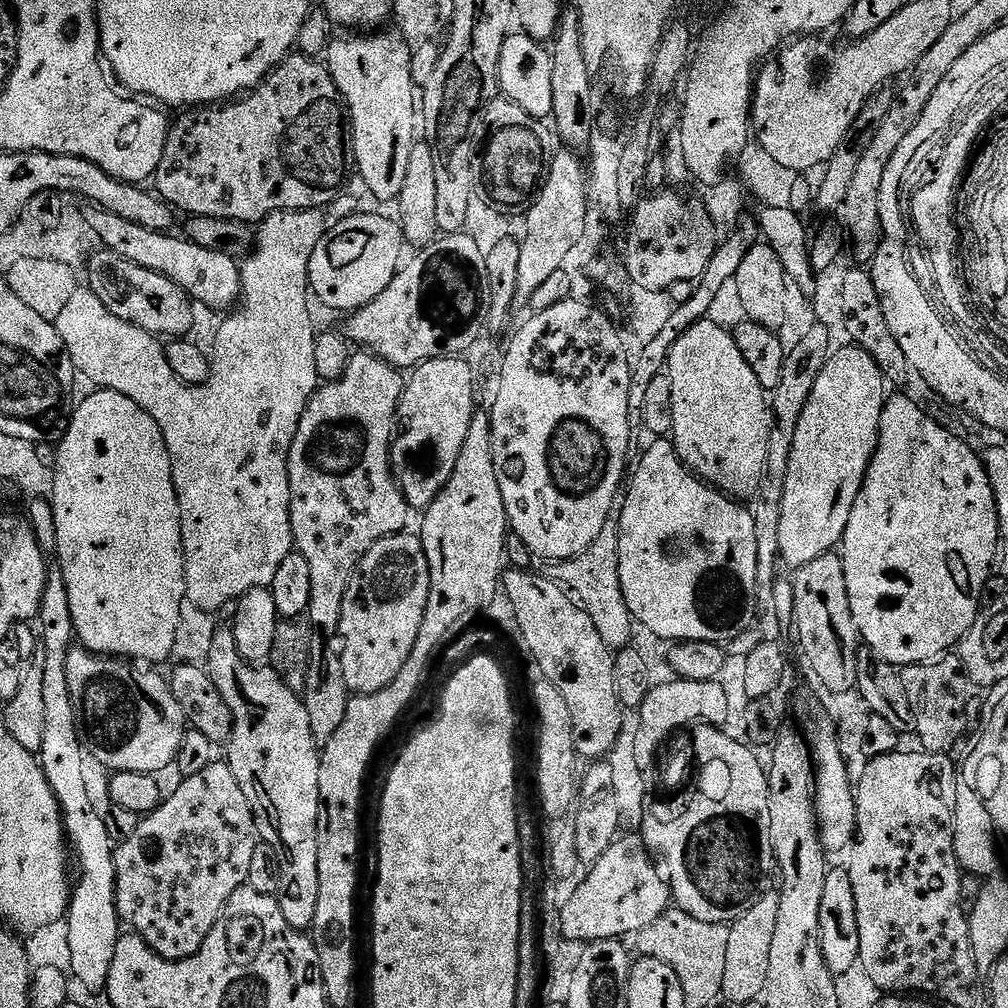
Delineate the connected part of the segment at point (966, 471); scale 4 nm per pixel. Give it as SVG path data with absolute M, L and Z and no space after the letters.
M906 394L889 395L884 401L884 409L880 415L880 437L876 443L876 452L868 464L868 473L864 475L864 485L860 488L858 498L854 502L854 510L850 510L850 522L846 522L846 530L842 541L842 555L846 570L846 590L850 598L850 614L854 618L859 639L868 643L873 657L885 660L888 664L905 666L909 664L926 664L951 653L960 640L974 624L975 616L980 612L976 609L976 597L988 572L988 561L995 552L993 540L997 540L997 525L993 519L990 486L984 480L984 472L980 472L980 460L972 460L972 452L968 448L960 448L952 436L944 436L936 424L928 424L926 414L918 411L915 399Z

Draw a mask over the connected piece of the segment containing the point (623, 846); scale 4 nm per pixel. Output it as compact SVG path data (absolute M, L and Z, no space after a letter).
M621 835L587 869L574 896L564 903L561 934L569 942L620 940L631 937L670 908L670 888L665 877L656 873L653 857L639 835Z

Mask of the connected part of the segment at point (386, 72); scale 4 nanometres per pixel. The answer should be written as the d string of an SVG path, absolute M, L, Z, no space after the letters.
M380 30L375 34L337 35L327 47L326 67L332 81L336 83L336 89L340 91L350 117L350 152L354 157L355 171L366 180L369 197L377 196L380 200L396 202L406 183L410 150L418 140L418 88L412 83L412 56L407 42L399 31L384 31L388 30Z

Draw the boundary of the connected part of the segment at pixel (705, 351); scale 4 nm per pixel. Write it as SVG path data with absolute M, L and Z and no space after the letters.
M705 318L697 321L692 328L685 331L673 345L667 358L666 374L672 383L672 431L670 439L676 446L676 454L685 468L694 476L699 476L705 484L712 485L717 492L723 492L729 498L735 498L740 502L751 501L753 494L761 481L762 470L766 461L766 450L768 449L768 430L770 427L770 408L766 403L766 390L758 382L758 377L754 375L754 370L746 366L746 358L742 358L742 350L738 350L735 335L724 328L719 328L712 321L712 318Z

